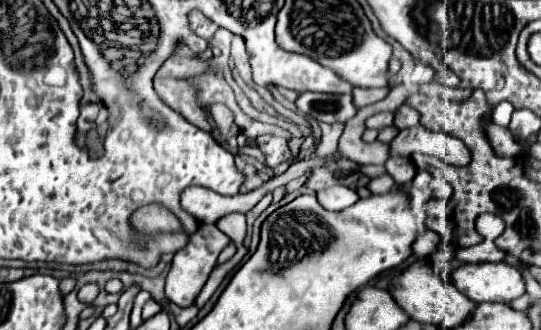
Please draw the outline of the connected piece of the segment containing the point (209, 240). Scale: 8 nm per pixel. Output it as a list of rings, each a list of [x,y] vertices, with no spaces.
[[[201,224],[197,228],[197,232],[193,232],[189,236],[189,244],[185,248],[181,248],[179,252],[175,252],[173,256],[173,264],[171,270],[167,274],[167,284],[165,284],[165,296],[169,302],[185,308],[191,306],[195,296],[201,292],[201,288],[205,286],[209,274],[213,272],[213,268],[217,266],[217,256],[221,254],[221,250],[231,244],[231,238],[225,236],[223,232],[219,232],[215,226],[207,226]]]

